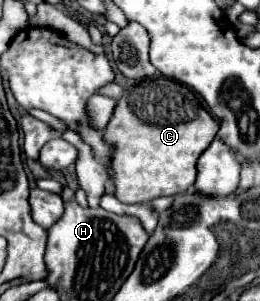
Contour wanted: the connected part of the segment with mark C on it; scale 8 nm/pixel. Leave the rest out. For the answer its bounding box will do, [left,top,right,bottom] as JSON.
[104,76,218,204]

